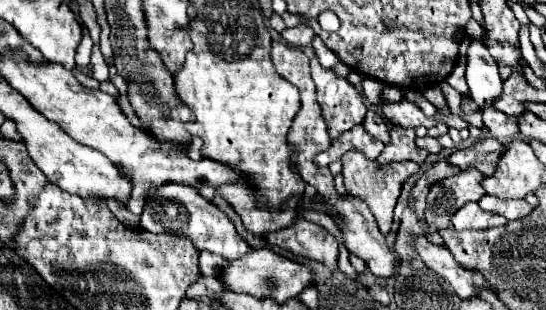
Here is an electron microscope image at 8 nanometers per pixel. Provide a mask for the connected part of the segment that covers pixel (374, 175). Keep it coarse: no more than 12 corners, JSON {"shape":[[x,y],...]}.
{"shape":[[341,157],[349,195],[361,197],[385,235],[403,181],[417,163]]}

